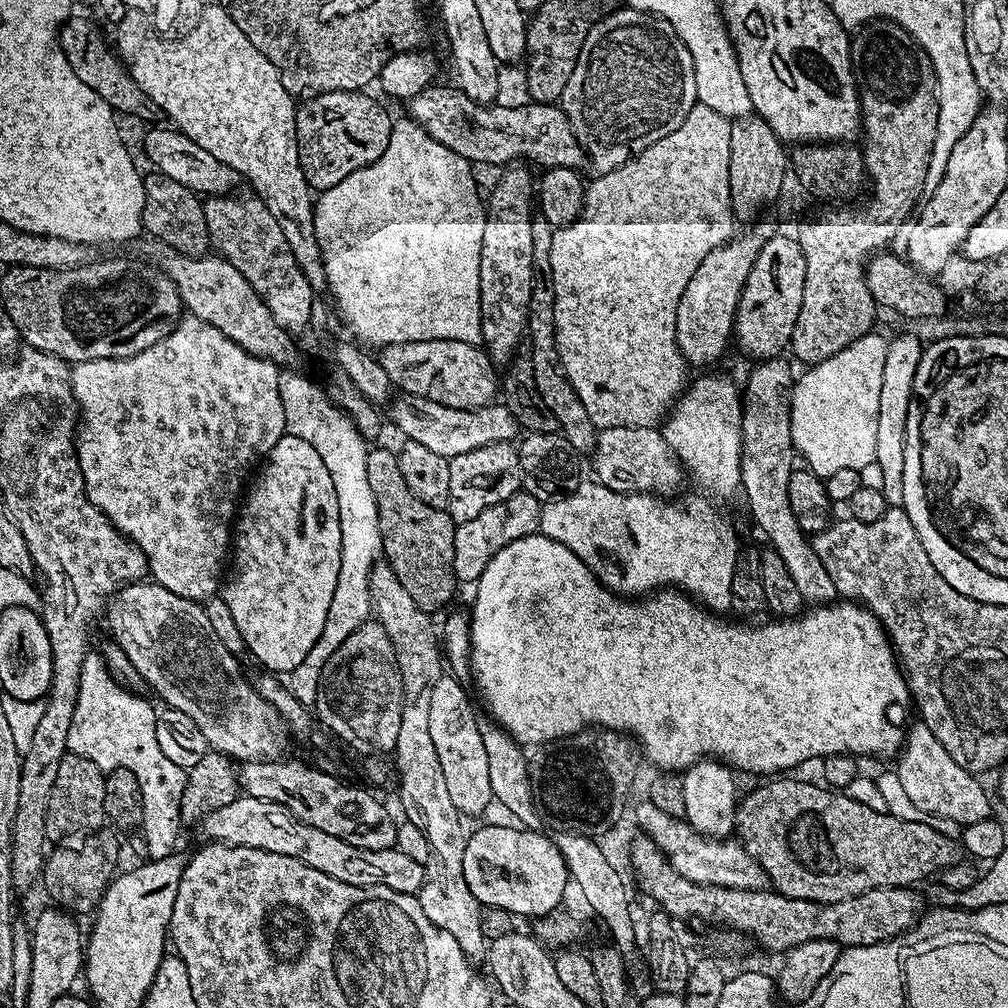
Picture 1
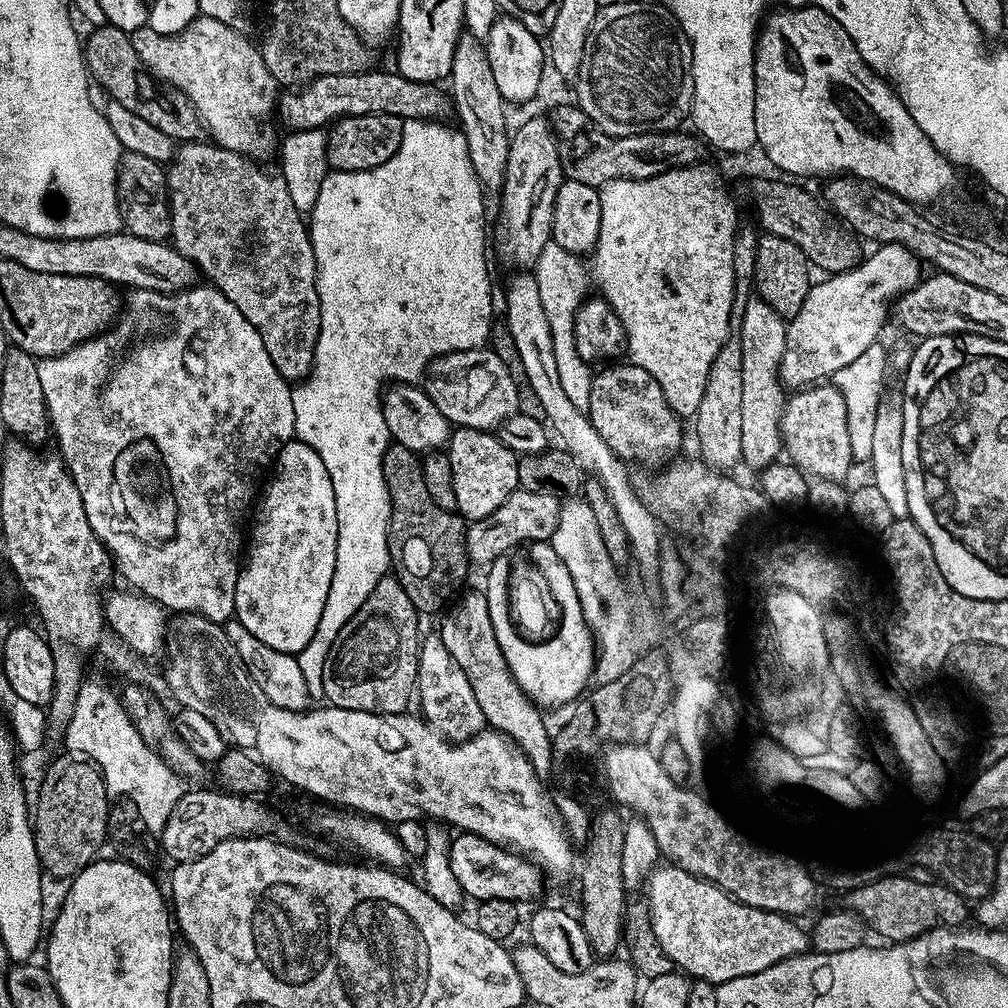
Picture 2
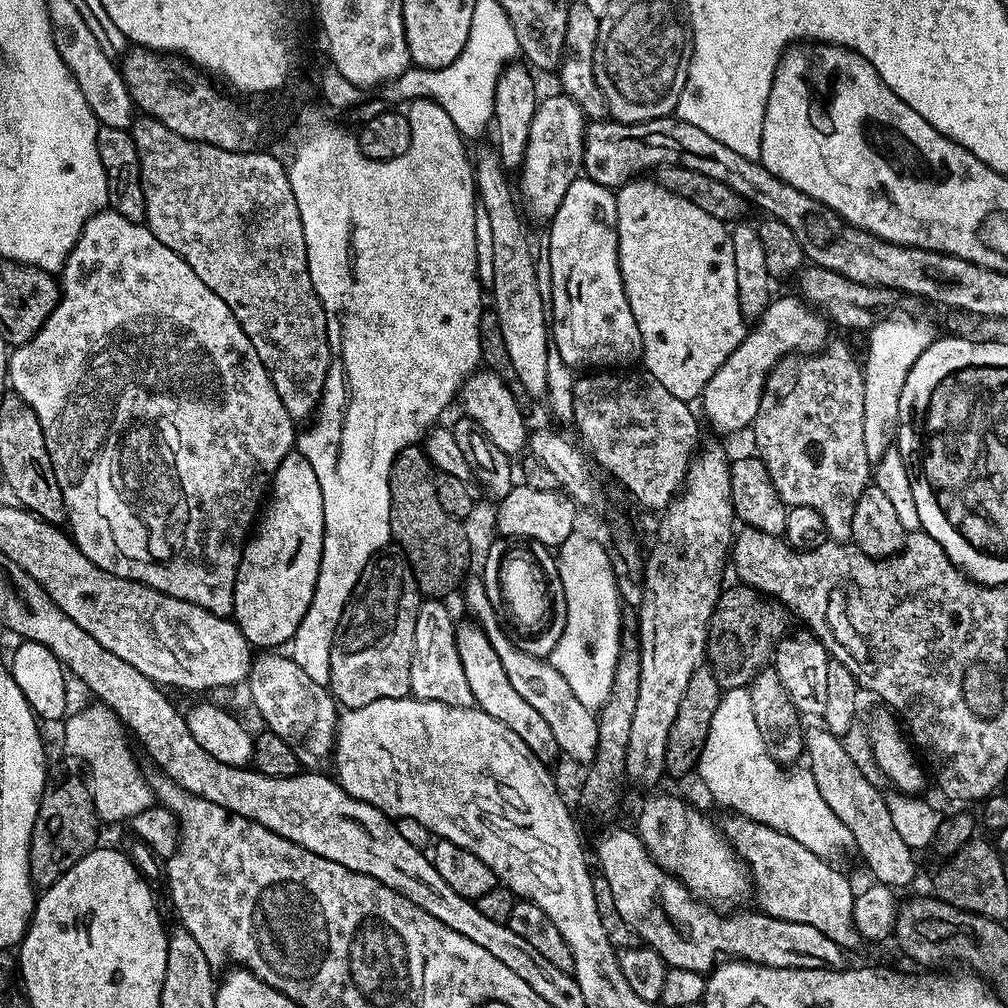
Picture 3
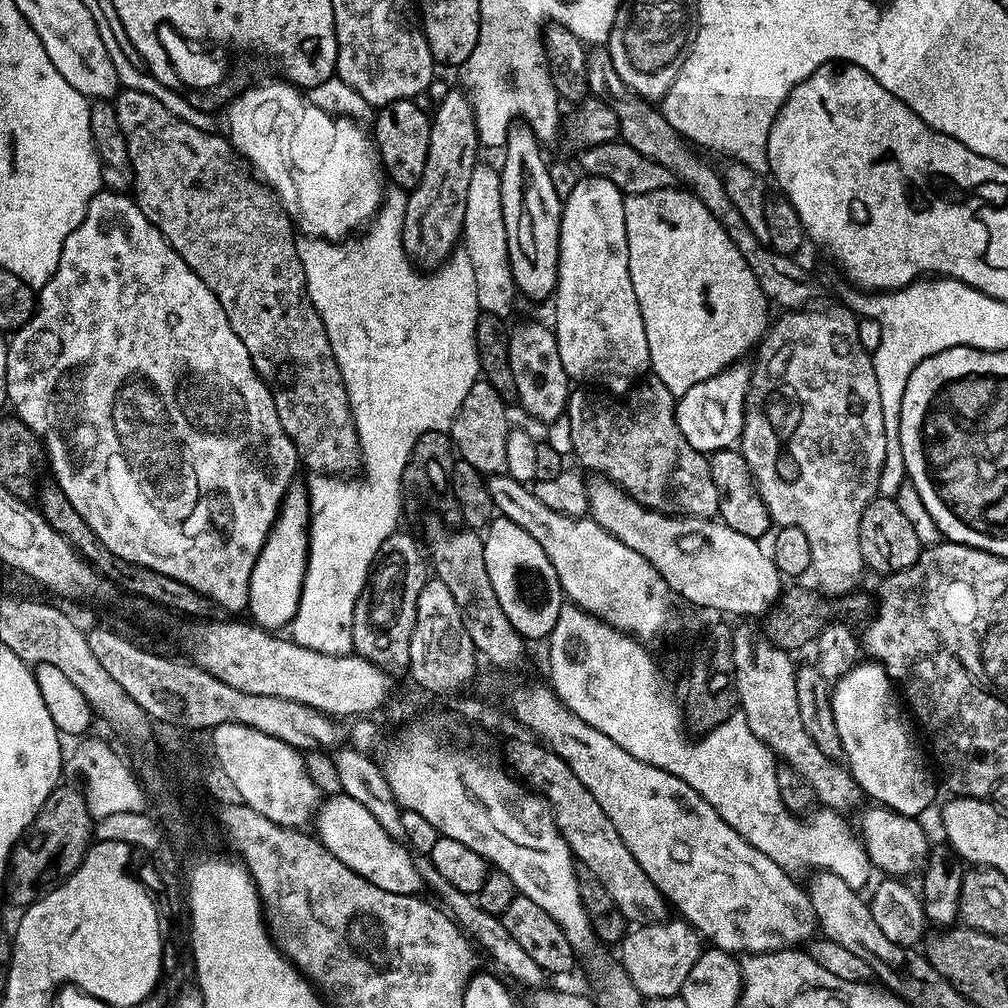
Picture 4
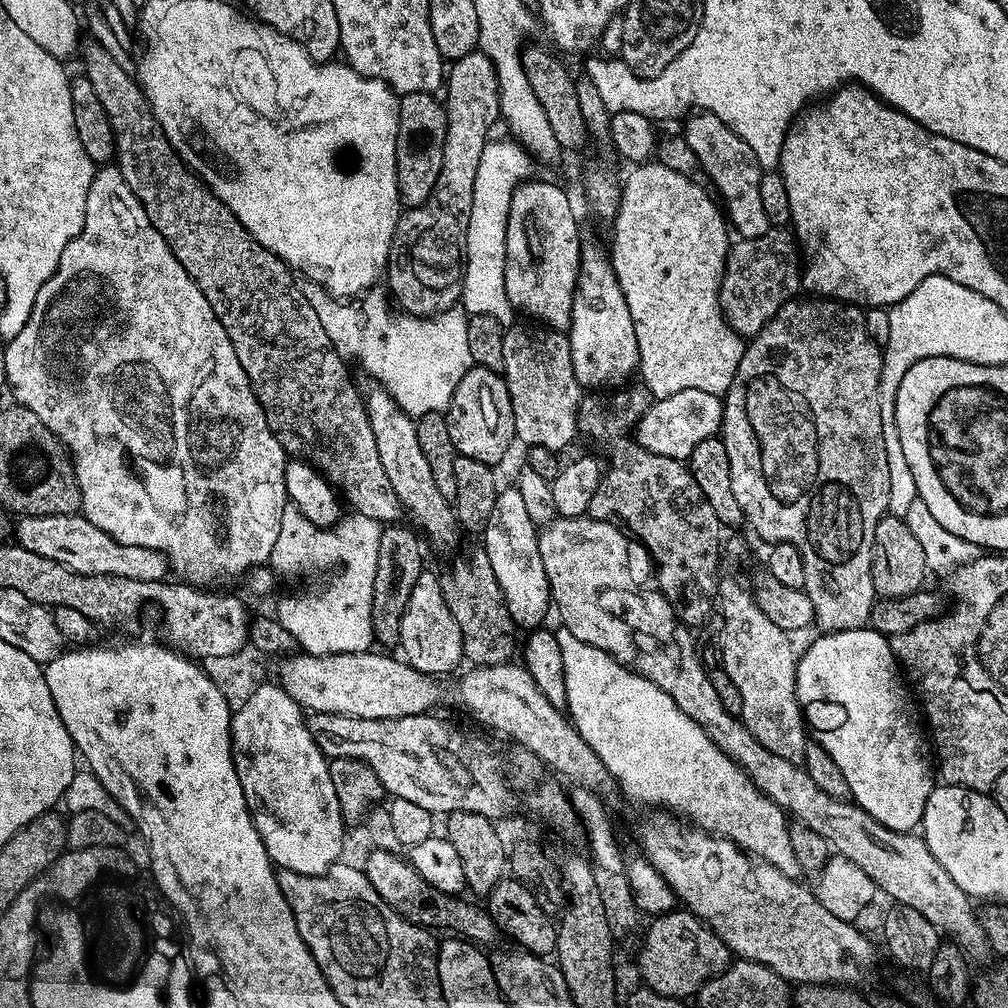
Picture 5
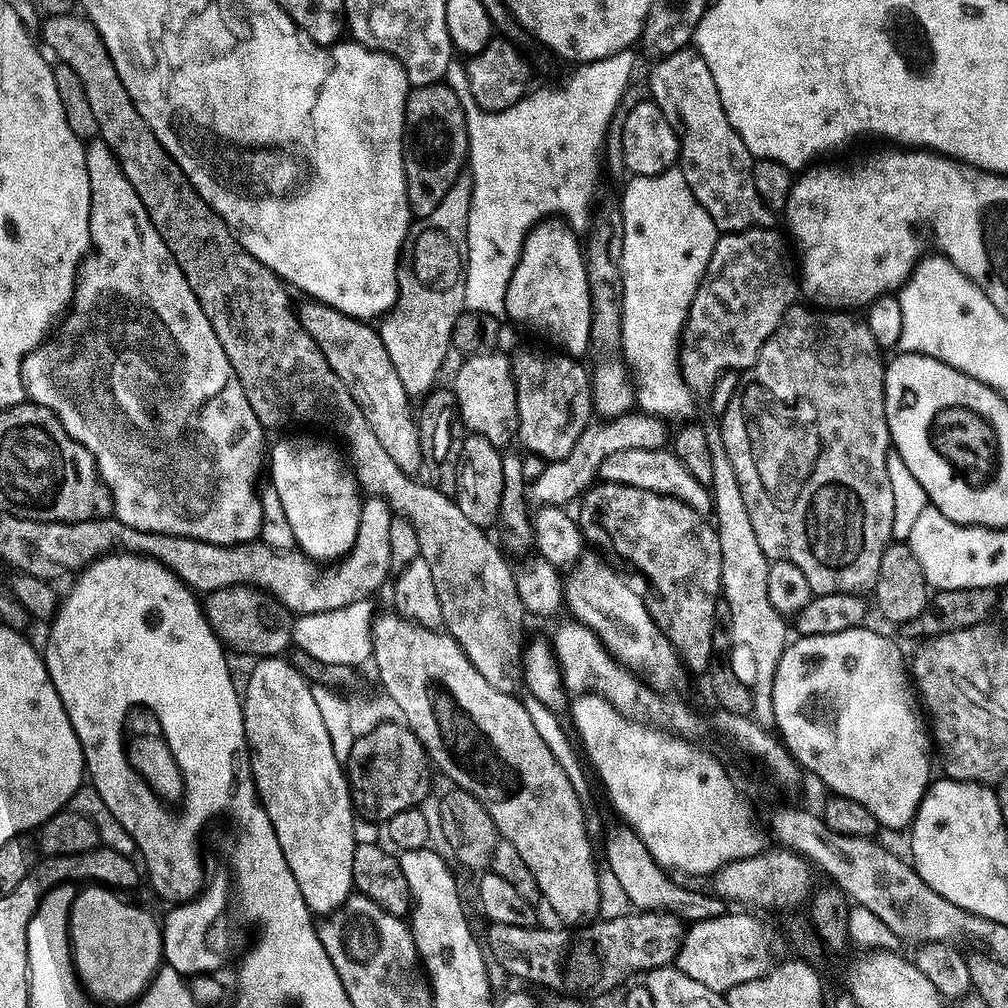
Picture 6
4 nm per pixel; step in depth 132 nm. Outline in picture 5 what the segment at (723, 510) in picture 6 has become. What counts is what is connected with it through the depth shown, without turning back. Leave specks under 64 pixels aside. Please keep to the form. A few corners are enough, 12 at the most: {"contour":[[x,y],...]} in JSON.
{"contour":[[719,581],[720,662],[740,719],[803,765],[798,654],[751,589]]}

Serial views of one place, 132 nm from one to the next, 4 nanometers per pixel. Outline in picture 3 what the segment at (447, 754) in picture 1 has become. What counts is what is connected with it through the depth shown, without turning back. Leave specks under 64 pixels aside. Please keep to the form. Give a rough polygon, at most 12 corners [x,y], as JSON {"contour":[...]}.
{"contour":[[440,598],[414,626],[411,695],[471,708],[455,646],[457,621]]}

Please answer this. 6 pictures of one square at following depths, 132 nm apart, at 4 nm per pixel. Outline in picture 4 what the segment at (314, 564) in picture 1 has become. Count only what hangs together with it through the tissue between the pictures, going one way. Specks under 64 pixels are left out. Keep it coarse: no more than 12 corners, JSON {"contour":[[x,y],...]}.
{"contour":[[308,489],[286,490],[248,581],[251,623],[291,625],[308,565]]}

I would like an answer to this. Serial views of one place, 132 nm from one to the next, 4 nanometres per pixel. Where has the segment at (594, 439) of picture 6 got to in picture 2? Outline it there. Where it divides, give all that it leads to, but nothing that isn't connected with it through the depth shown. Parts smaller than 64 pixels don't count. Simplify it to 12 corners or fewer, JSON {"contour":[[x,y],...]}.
{"contour":[[905,244],[813,283],[780,379],[827,381],[881,339],[922,261]]}

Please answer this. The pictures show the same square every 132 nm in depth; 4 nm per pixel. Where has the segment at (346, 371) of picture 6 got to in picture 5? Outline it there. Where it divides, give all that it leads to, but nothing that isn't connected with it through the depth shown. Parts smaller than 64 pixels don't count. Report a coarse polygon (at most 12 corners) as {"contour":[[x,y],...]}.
{"contour":[[366,392],[378,458],[411,523],[452,545],[456,513],[434,486],[416,420]]}

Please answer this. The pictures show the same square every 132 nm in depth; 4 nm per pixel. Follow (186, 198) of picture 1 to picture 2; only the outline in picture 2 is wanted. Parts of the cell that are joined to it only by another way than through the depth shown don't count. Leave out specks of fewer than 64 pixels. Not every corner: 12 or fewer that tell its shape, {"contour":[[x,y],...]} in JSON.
{"contour":[[124,152],[116,171],[123,231],[172,234],[165,165]]}

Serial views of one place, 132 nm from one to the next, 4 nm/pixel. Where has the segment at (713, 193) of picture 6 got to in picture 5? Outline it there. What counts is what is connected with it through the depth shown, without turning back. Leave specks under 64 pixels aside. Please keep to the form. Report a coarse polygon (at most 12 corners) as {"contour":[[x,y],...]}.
{"contour":[[709,112],[683,138],[727,219],[763,225],[754,150]]}

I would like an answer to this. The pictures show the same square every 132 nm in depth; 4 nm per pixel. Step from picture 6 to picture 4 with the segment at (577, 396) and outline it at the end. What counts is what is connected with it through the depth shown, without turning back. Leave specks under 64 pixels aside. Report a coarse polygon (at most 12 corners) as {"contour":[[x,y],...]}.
{"contour":[[556,333],[508,337],[516,400],[536,420],[565,415],[570,381]]}

